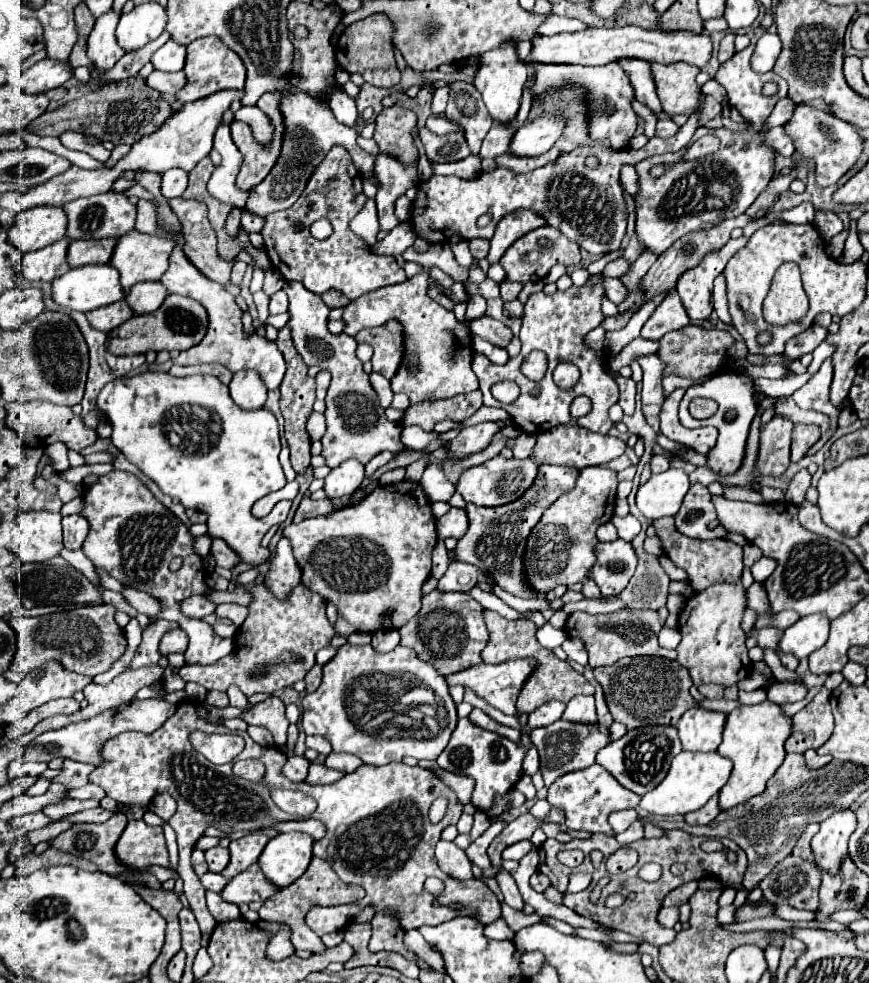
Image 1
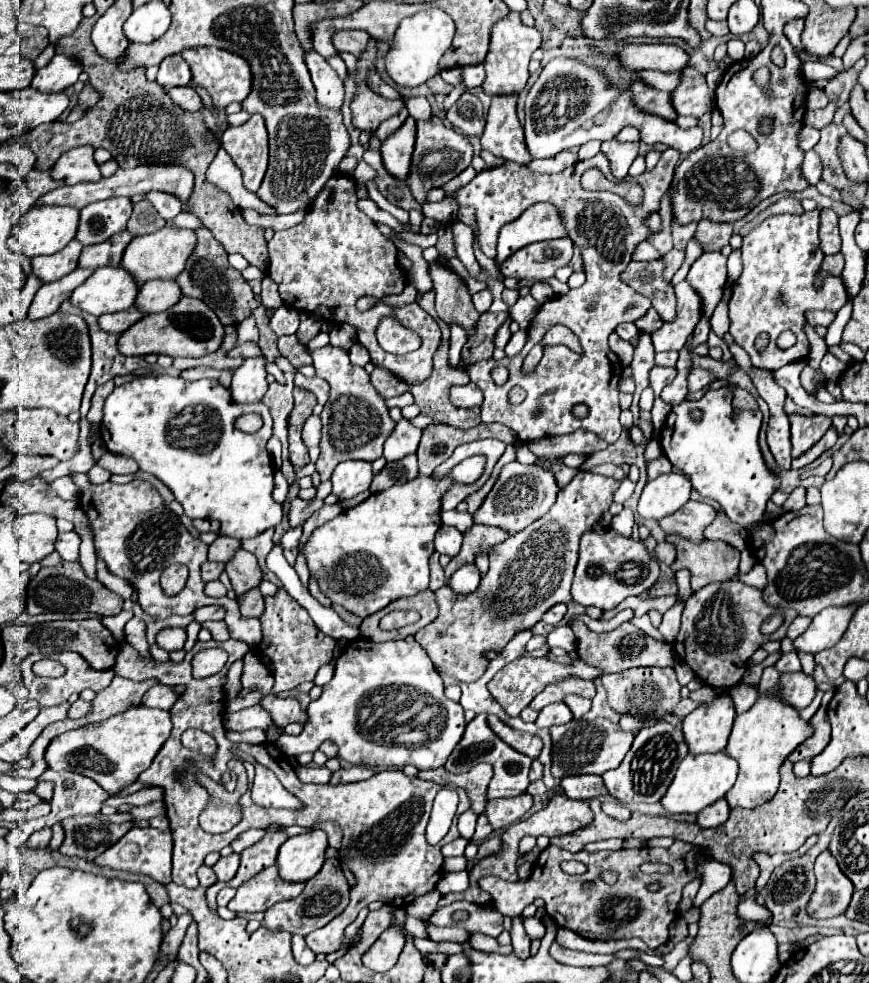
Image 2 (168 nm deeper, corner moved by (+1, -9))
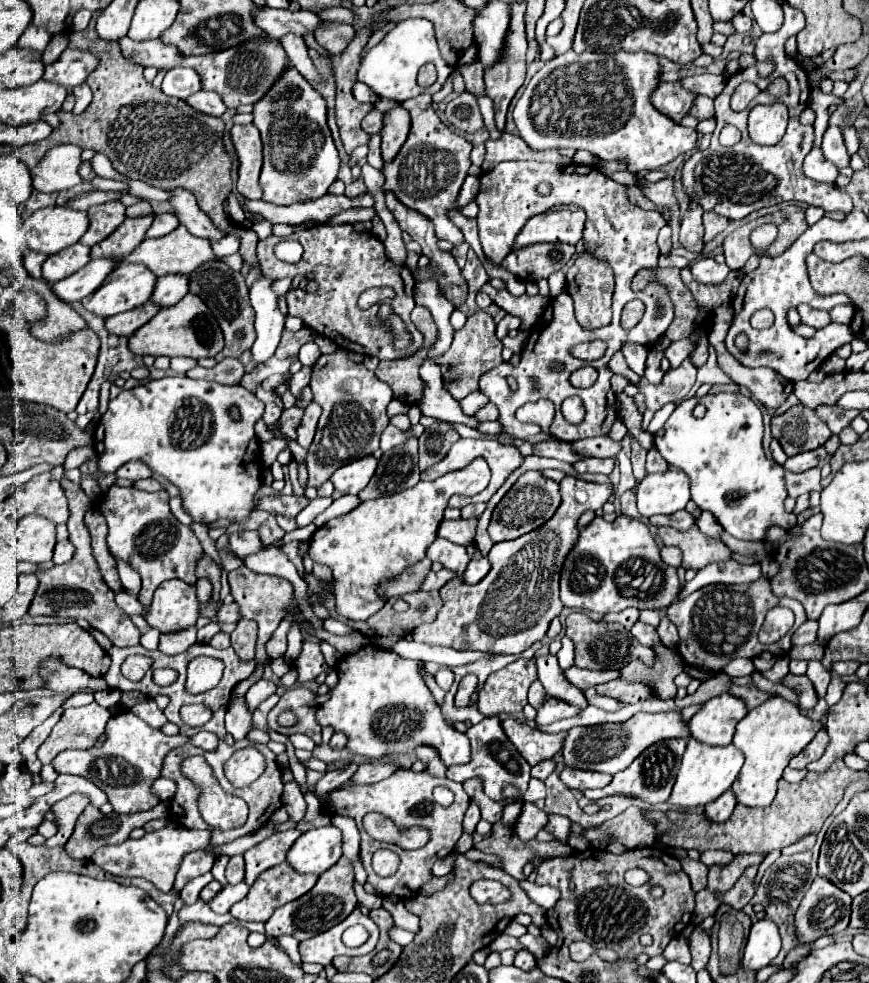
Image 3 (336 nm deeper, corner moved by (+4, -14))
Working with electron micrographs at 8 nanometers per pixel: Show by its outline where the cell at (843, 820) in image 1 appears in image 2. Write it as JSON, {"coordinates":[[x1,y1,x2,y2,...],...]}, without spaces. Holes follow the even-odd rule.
{"coordinates":[[827,849,815,861,815,877,817,885,811,901,807,903,809,917,831,919,845,913,853,895,853,883,845,879,841,869,837,867,837,861,827,853]]}

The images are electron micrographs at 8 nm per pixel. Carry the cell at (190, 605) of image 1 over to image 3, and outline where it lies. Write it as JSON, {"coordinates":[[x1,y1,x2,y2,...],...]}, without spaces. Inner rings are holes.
{"coordinates":[[224,604,224,606,220,606,218,612,216,612,216,620,218,620,220,624,224,624,224,622,232,622,232,624,236,624,236,622,240,620,238,606,236,606,236,604]]}

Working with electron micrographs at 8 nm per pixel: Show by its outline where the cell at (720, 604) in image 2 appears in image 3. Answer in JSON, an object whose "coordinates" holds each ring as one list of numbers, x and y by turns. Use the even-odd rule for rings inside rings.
{"coordinates":[[760,578,752,584,740,584,740,586,726,586,726,584,704,586,686,600,674,602,666,610,666,614,672,620,672,624,678,628,680,642,676,650,682,656,682,660,688,666,708,668,710,672,718,674,732,658,754,658,764,650,770,650,774,656,788,654,788,650,792,648,790,632,772,646,764,646,758,642,758,630,764,622,764,616,774,606,788,606,794,612,796,622,792,630,796,630,806,620,802,604,788,598,776,598,770,590,768,578]]}

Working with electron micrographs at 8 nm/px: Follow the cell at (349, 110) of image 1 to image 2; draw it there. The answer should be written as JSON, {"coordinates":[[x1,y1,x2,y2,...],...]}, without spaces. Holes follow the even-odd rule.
{"coordinates":[[313,49,305,51,305,63,311,73,317,101,325,107,341,107,343,103,343,81,335,73,335,69]]}

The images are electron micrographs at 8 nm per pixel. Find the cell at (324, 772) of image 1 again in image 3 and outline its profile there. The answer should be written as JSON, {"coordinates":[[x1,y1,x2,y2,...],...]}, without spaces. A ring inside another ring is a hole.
{"coordinates":[[362,764,358,766,358,772,350,778,352,784,374,784,374,782,380,782,384,778,388,778,392,772,396,770,396,766,392,764]]}

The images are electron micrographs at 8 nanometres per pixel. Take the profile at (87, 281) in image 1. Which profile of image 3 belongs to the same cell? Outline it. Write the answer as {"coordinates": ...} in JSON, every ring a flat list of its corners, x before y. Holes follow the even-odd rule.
{"coordinates":[[118,264,104,284,82,300,84,308,96,316,108,318,140,304,146,304,156,284,156,276,142,264]]}

